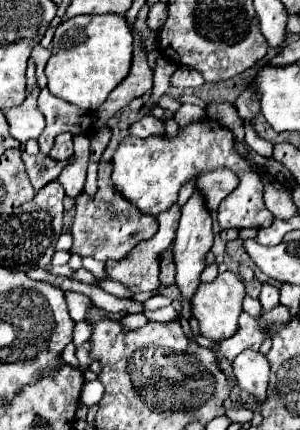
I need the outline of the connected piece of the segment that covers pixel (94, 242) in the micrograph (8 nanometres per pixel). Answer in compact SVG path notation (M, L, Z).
M100 161L96 195L80 193L76 197L76 217L72 225L74 243L70 247L70 253L76 253L80 257L94 257L100 261L120 261L140 241L146 241L156 235L158 231L156 217L140 213L122 193L114 191L110 175L112 175L112 161Z

